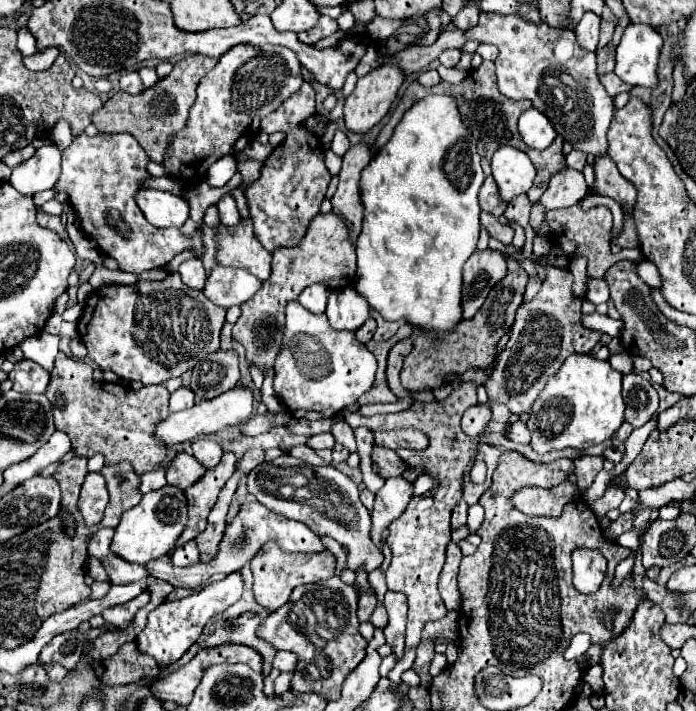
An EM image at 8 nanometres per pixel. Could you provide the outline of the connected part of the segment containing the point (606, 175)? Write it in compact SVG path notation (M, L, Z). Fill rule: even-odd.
M607 155L595 161L595 187L599 189L601 195L615 199L621 205L623 213L629 213L635 209L637 191L633 183L625 181L625 177L619 175L617 167L613 165L613 161L609 161Z

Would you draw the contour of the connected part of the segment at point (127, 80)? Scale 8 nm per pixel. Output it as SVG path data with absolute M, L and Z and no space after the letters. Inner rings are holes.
M129 71L125 75L121 75L121 89L127 93L139 93L143 91L143 83L139 79L137 71Z

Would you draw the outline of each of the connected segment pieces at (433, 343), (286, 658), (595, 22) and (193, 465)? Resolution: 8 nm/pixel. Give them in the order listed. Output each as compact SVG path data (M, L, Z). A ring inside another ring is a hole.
M505 255L507 259L507 275L489 291L489 297L485 299L479 313L469 319L457 323L457 327L441 337L435 337L435 333L427 333L419 329L415 333L415 345L413 351L405 357L403 369L401 369L401 383L407 391L423 391L423 389L435 389L443 383L445 375L463 375L471 367L487 367L493 361L495 345L497 341L511 329L515 313L523 301L523 291L529 281L527 273L519 267L519 263Z
M277 651L275 657L273 657L273 661L271 661L271 665L273 665L275 669L279 669L279 671L293 673L295 657L293 657L293 653L289 653L289 651Z
M585 13L585 17L579 21L579 25L575 27L575 37L577 37L577 43L581 49L585 49L585 51L597 49L599 23L601 23L601 17L597 17L595 13Z
M179 453L167 469L167 483L185 491L193 483L197 483L205 475L205 471L207 469L203 465L197 465L197 461L193 461L193 455Z

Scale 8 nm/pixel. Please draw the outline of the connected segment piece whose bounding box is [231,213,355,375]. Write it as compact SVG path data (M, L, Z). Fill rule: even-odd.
M333 213L317 215L311 221L299 245L281 247L277 249L277 253L273 253L273 271L269 279L261 285L253 301L241 305L243 315L233 325L231 335L245 347L247 367L255 365L261 369L263 375L267 373L267 369L273 369L275 357L281 351L281 339L285 329L285 305L289 301L295 301L305 287L313 283L323 283L333 291L351 285L353 277L355 277L355 247L349 243L341 219L333 217Z

